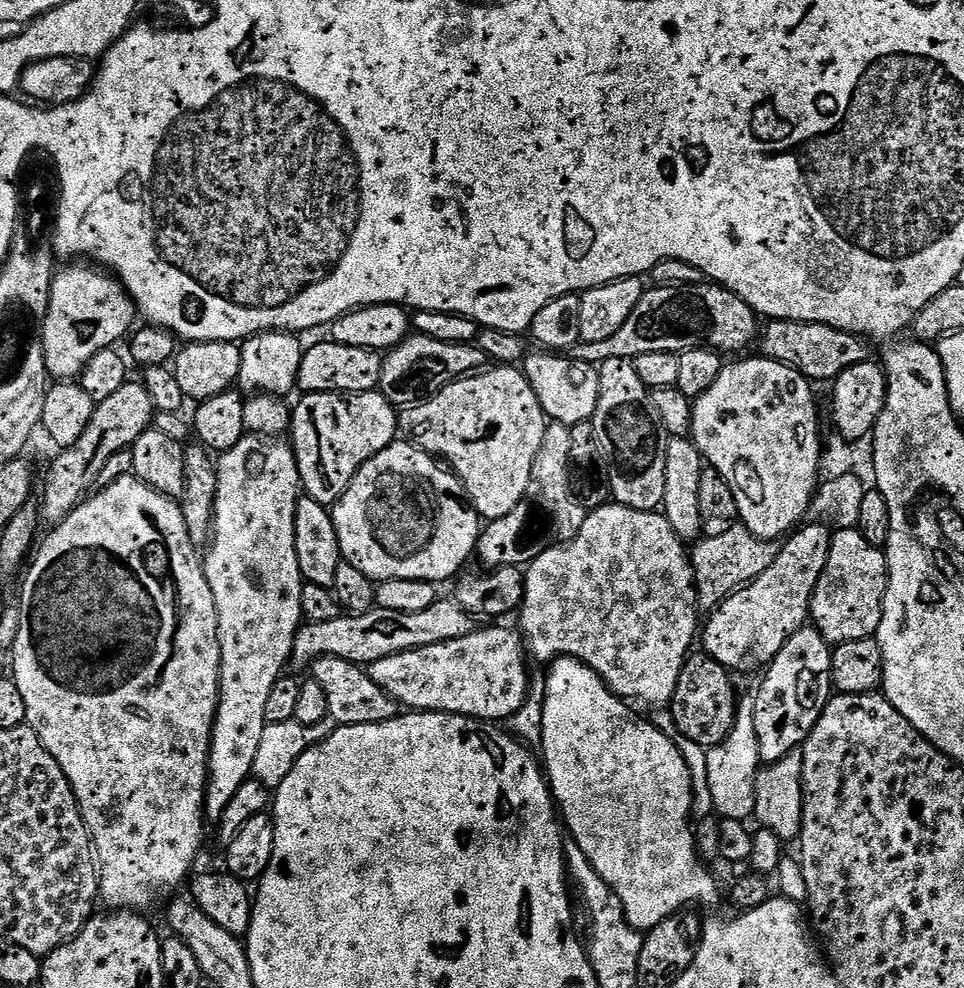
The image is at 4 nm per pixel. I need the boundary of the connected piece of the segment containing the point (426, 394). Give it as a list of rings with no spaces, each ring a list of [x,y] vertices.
[[[410,334],[398,346],[383,353],[378,390],[393,406],[403,410],[413,404],[424,403],[446,385],[481,371],[489,363],[487,360],[490,360],[489,353],[478,348],[475,343],[451,344],[438,342],[429,336]]]

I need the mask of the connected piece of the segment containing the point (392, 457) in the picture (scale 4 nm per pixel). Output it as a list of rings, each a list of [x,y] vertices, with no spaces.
[[[394,442],[389,448],[382,450],[374,458],[370,458],[370,462],[366,462],[362,466],[362,470],[358,470],[358,474],[354,474],[352,485],[345,490],[342,498],[336,501],[331,513],[334,526],[338,530],[341,557],[350,566],[358,566],[358,570],[362,570],[362,574],[366,574],[374,582],[393,580],[394,578],[414,578],[415,580],[431,580],[433,582],[448,579],[451,581],[461,571],[459,568],[468,559],[470,561],[473,559],[482,527],[482,517],[472,507],[468,493],[464,490],[464,483],[456,477],[456,473],[445,467],[437,457],[431,456],[430,453],[423,452],[421,448],[407,442]]]

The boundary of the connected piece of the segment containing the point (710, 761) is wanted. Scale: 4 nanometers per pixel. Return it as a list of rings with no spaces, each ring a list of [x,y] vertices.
[[[744,693],[737,699],[736,720],[726,741],[709,749],[707,754],[707,782],[714,797],[715,813],[721,819],[747,821],[755,815],[756,775],[760,769],[758,736],[755,733],[754,711],[757,709],[755,693]]]

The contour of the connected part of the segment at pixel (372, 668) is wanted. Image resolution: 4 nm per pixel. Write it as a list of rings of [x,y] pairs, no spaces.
[[[484,626],[481,630],[474,630],[470,634],[466,634],[462,638],[454,638],[450,642],[438,642],[434,646],[422,646],[415,648],[409,652],[399,652],[390,658],[382,658],[378,662],[367,665],[366,671],[368,677],[377,684],[386,694],[390,694],[392,698],[398,701],[405,709],[415,710],[417,712],[449,712],[455,716],[469,716],[481,722],[507,722],[511,716],[516,713],[522,706],[522,702],[528,696],[528,681],[530,679],[530,671],[528,672],[528,664],[526,659],[526,644],[522,639],[519,631],[511,632],[508,628],[500,628],[504,626]]]

